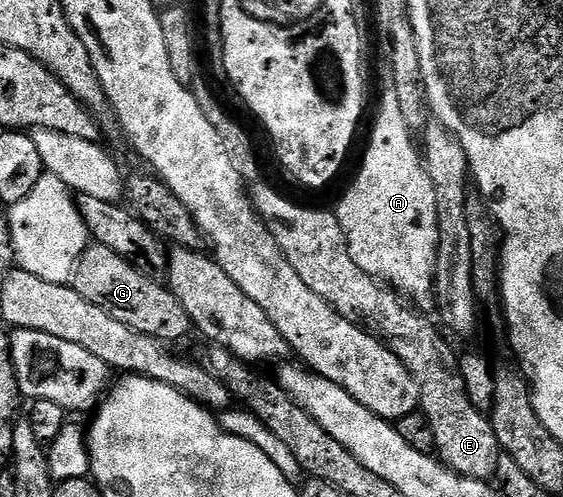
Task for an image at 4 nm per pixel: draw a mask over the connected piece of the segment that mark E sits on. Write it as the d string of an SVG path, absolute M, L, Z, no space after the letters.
M261 180L254 185L251 192L252 204L255 212L262 218L263 224L273 236L278 248L285 254L286 260L297 276L301 278L309 290L313 290L335 312L341 314L346 320L353 321L364 331L370 332L376 339L381 340L405 366L412 379L419 410L433 430L436 457L459 476L471 477L473 480L488 481L492 479L501 455L501 449L496 440L496 435L493 434L490 419L471 404L470 395L462 387L459 360L457 356L455 358L452 348L444 344L436 328L417 312L418 309L412 308L413 310L411 310L409 308L411 306L400 295L381 285L375 277L365 274L352 261L343 227L334 211L325 212L297 206L283 198L264 182Z

